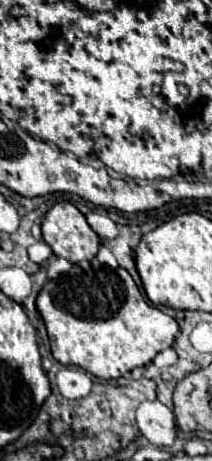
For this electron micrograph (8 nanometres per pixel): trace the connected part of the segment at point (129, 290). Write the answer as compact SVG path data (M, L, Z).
M86 263L86 271L74 265L68 273L46 281L36 307L46 323L52 355L62 365L76 365L100 379L118 379L134 367L148 365L162 349L174 343L178 323L174 317L150 305L122 267L108 269Z

